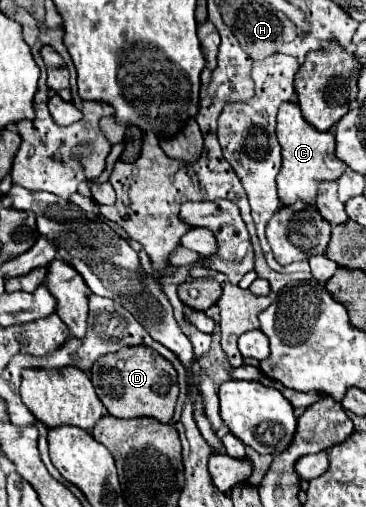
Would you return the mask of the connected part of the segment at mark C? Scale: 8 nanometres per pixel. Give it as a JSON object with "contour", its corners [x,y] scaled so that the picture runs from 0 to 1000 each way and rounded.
{"contour":[[[811,201],[768,205],[757,225],[757,272],[768,284],[768,308],[773,308],[757,371],[762,371],[762,391],[779,406],[806,402],[811,391],[833,394],[839,402],[855,402],[866,383],[866,363],[877,355],[921,355],[948,335],[948,323],[915,308],[915,264],[899,256],[872,260],[861,249],[850,249],[828,233]]]}

